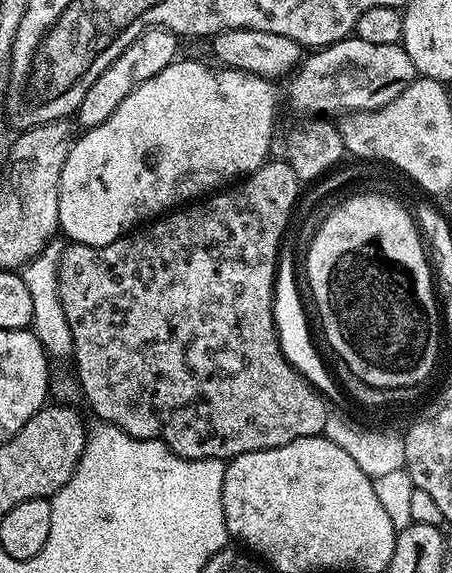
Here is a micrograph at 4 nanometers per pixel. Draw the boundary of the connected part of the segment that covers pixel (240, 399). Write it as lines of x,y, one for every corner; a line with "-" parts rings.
272,158
258,170
243,177
242,182
235,186
225,187
207,198
201,198
153,219
128,235
118,237
106,247
72,244
63,251
60,261
60,297
62,310
66,310
66,322
70,322
74,361
76,360
76,368
80,371
78,388
81,393
84,391
93,414
100,422
118,427
126,435
139,440
161,440
171,452
178,454
183,460
227,462
247,452
270,450
286,446
286,442
294,442
298,438
319,436
323,433
330,413
329,405
324,396
300,376
283,356
272,305
281,245
301,197
302,181
298,174
294,174
287,159

